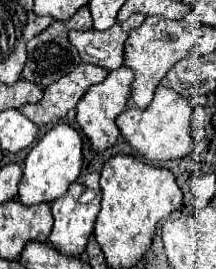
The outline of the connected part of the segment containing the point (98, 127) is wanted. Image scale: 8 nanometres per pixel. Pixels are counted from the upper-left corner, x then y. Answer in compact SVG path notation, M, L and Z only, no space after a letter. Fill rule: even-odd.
M122 66L118 70L112 70L104 82L90 86L88 92L82 96L82 100L78 102L76 120L82 128L82 132L90 138L90 144L96 152L110 148L118 140L120 130L116 126L116 116L120 112L124 112L126 106L128 106L128 100L132 96L132 92L130 92L132 82L134 82L134 70L130 70L128 66Z

